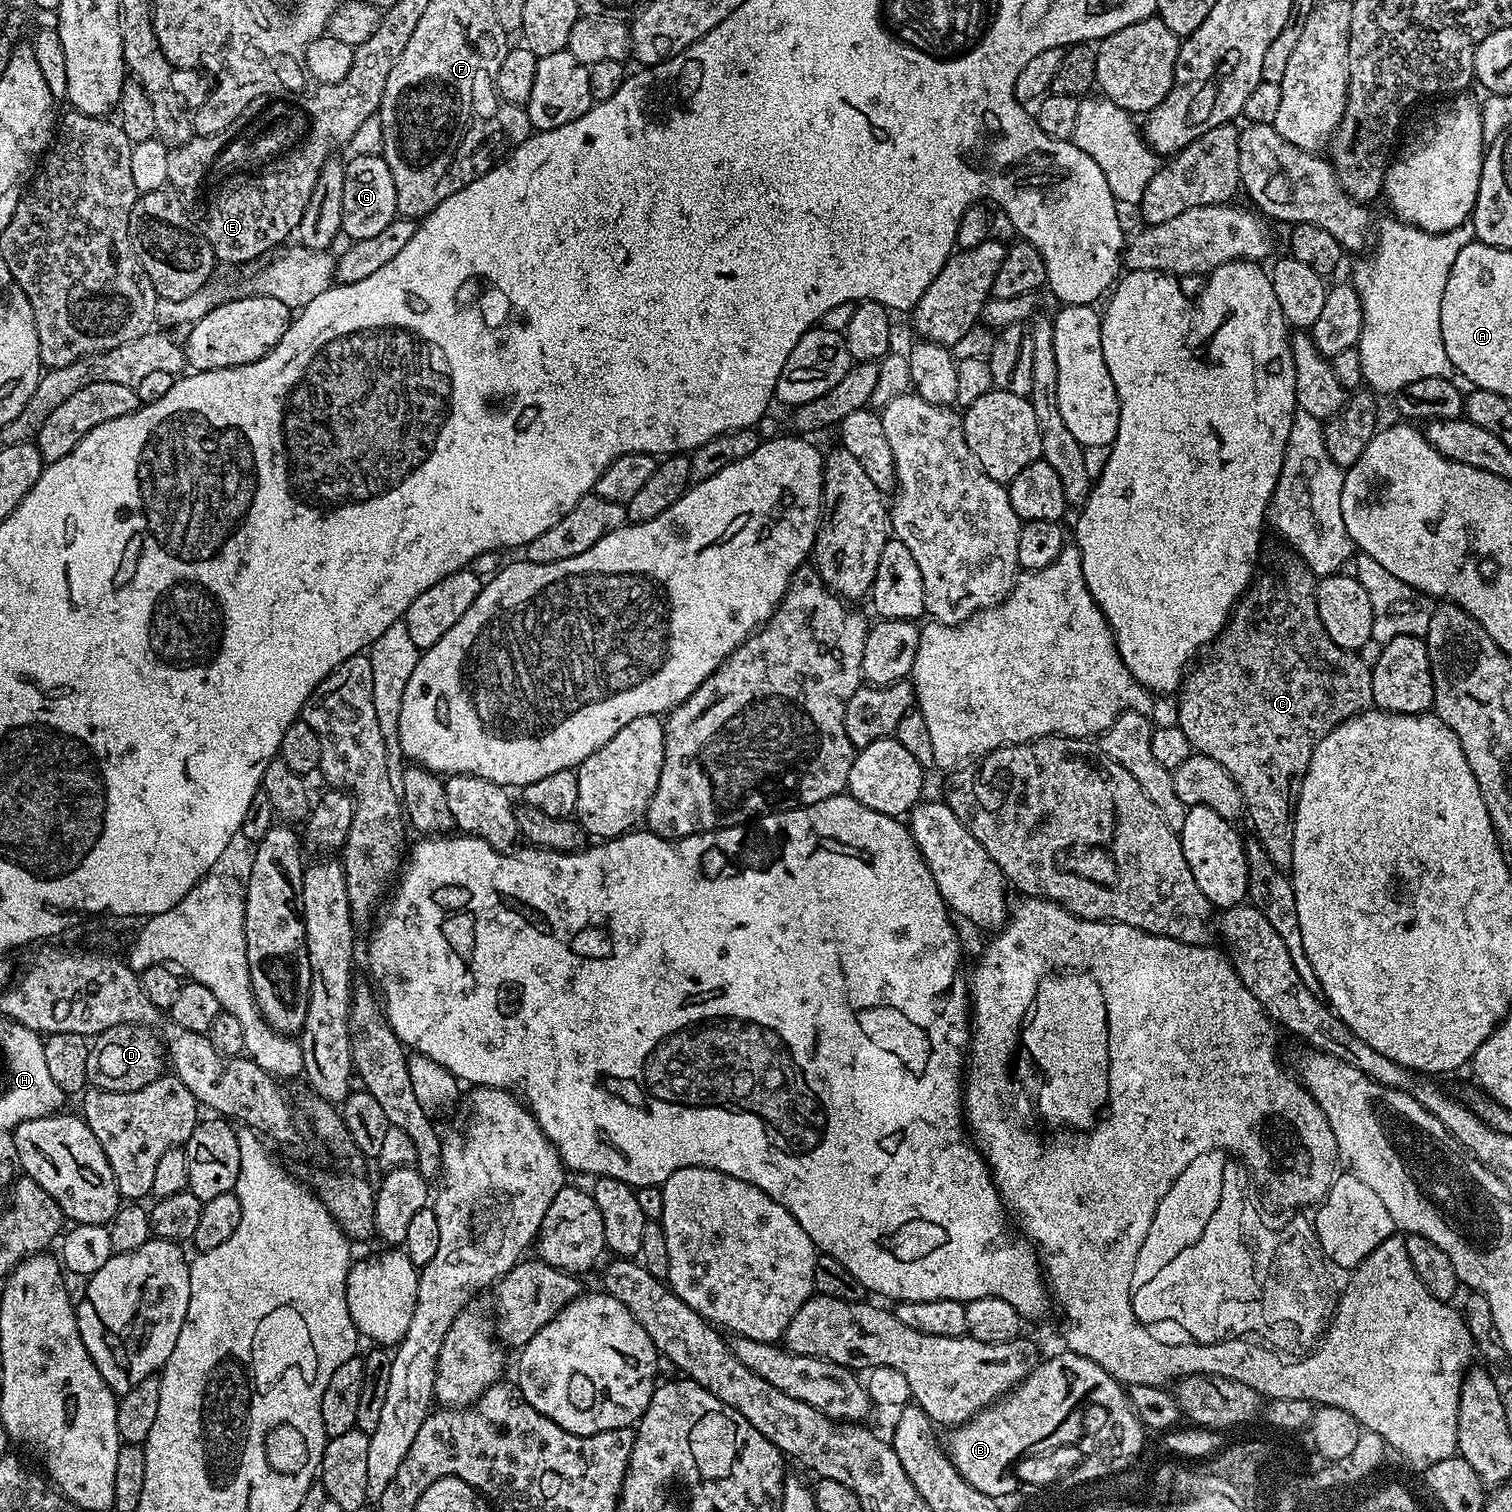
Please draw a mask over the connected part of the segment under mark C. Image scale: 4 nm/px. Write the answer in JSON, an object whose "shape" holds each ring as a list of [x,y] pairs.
{"shape":[[[1303,562],[1295,563],[1282,565],[1280,572],[1274,573],[1273,576],[1262,577],[1263,575],[1261,575],[1249,587],[1248,591],[1240,597],[1240,602],[1233,608],[1224,631],[1216,637],[1214,643],[1211,645],[1210,651],[1212,651],[1212,657],[1209,660],[1201,659],[1185,675],[1178,689],[1180,705],[1176,708],[1175,720],[1175,723],[1182,730],[1182,734],[1186,734],[1186,738],[1192,743],[1193,749],[1199,755],[1214,758],[1214,762],[1222,765],[1230,774],[1233,782],[1240,787],[1244,795],[1244,807],[1247,819],[1252,819],[1252,824],[1256,827],[1255,839],[1266,850],[1270,862],[1274,862],[1274,866],[1281,870],[1291,869],[1292,866],[1296,807],[1298,806],[1300,791],[1302,790],[1302,782],[1308,773],[1310,758],[1314,754],[1318,742],[1322,742],[1322,738],[1326,738],[1326,734],[1330,734],[1330,730],[1334,730],[1342,722],[1346,722],[1352,716],[1359,716],[1361,712],[1369,711],[1373,707],[1372,669],[1366,666],[1366,662],[1362,662],[1360,655],[1353,651],[1353,649],[1338,646],[1330,638],[1330,634],[1326,634],[1326,626],[1322,626],[1322,618],[1318,618],[1318,606],[1316,605],[1317,577],[1313,576],[1312,571]]]}

